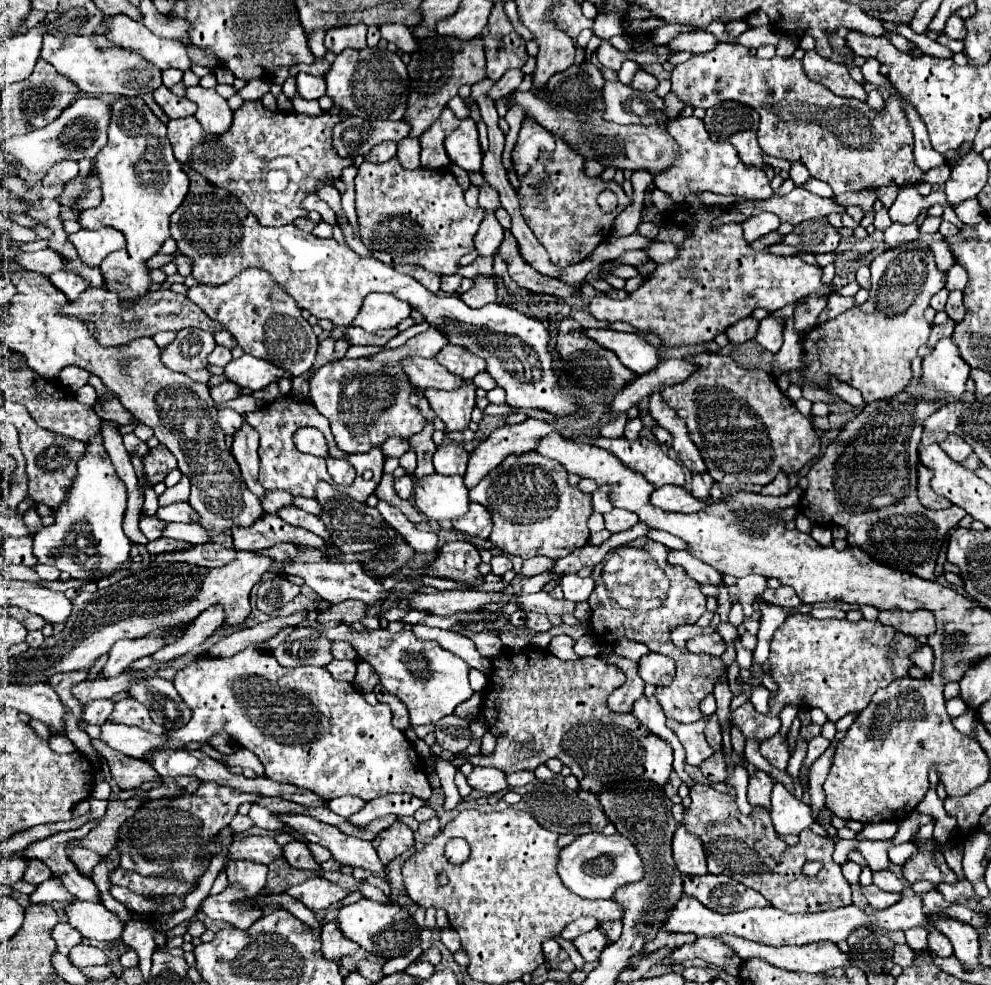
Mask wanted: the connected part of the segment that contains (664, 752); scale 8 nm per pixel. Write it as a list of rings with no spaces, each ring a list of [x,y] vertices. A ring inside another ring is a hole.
[[[527,648],[523,652],[501,652],[491,660],[491,676],[483,690],[483,704],[479,712],[469,718],[469,722],[483,720],[487,730],[495,736],[495,750],[489,756],[455,756],[451,764],[459,768],[465,762],[473,766],[493,766],[503,770],[505,774],[535,770],[539,764],[545,764],[549,758],[559,758],[565,766],[571,768],[573,776],[579,780],[581,788],[597,794],[605,784],[623,778],[643,776],[651,782],[665,784],[671,774],[673,764],[673,748],[669,742],[649,732],[635,716],[631,714],[615,714],[607,706],[607,698],[625,682],[625,674],[615,664],[600,657],[582,657],[579,660],[559,660],[549,650]]]

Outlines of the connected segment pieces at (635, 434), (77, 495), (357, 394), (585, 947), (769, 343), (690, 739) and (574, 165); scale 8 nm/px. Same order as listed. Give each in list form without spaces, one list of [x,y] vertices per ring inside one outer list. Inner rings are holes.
[[[639,416],[633,418],[633,420],[627,420],[627,426],[625,426],[625,438],[629,438],[629,440],[639,438],[641,428],[643,428],[643,424],[641,424],[641,418],[639,418]]]
[[[103,434],[85,444],[85,454],[77,462],[77,474],[65,502],[53,512],[55,524],[41,528],[33,538],[33,556],[39,564],[51,564],[71,578],[89,578],[113,572],[129,560],[131,542],[123,534],[123,516],[127,510],[127,488],[115,472],[115,466],[103,446]]]
[[[429,328],[427,332],[407,340],[407,344],[401,348],[383,350],[369,358],[343,358],[337,362],[327,362],[315,372],[311,378],[309,398],[331,422],[335,442],[345,454],[369,452],[391,436],[407,440],[421,432],[425,420],[421,420],[421,412],[409,404],[411,382],[405,372],[401,372],[401,360],[407,356],[435,358],[445,344],[449,344],[447,336],[437,328]]]
[[[599,928],[585,932],[585,934],[577,936],[577,940],[575,940],[575,948],[585,958],[585,962],[597,962],[601,952],[605,950],[605,946],[607,946],[607,936]]]
[[[789,304],[781,310],[775,311],[772,315],[761,320],[757,342],[767,348],[769,352],[776,354],[783,344],[783,326],[782,324],[793,317],[795,304]]]
[[[705,718],[693,724],[677,724],[675,720],[667,720],[667,728],[677,734],[677,738],[683,744],[683,750],[687,754],[685,762],[699,766],[703,760],[707,760],[713,754],[713,748],[705,740]]]
[[[531,118],[523,120],[519,142],[515,144],[511,156],[521,180],[517,196],[521,202],[523,218],[549,252],[551,262],[559,268],[585,260],[601,242],[607,240],[617,214],[631,204],[631,198],[615,180],[605,182],[599,176],[587,176],[585,158],[575,152],[563,138],[553,136]],[[605,188],[613,190],[619,198],[619,206],[611,214],[605,214],[597,204],[597,196]]]

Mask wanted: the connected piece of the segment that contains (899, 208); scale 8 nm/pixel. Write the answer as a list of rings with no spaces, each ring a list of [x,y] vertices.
[[[905,186],[905,188],[901,188],[901,192],[899,192],[897,200],[893,202],[893,206],[889,208],[889,216],[891,216],[893,222],[911,224],[913,220],[917,220],[919,212],[923,208],[931,208],[937,202],[944,208],[943,219],[946,221],[950,220],[949,222],[954,224],[958,229],[962,229],[964,224],[957,218],[953,207],[948,204],[943,190],[933,190],[929,196],[923,198],[923,196],[917,194],[915,186]]]

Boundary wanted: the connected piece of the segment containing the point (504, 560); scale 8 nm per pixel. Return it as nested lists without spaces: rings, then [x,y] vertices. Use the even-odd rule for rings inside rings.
[[[499,554],[499,556],[493,556],[493,560],[491,560],[491,568],[493,568],[493,574],[503,576],[507,570],[513,568],[513,564],[511,564],[511,560],[509,560],[507,554]]]

